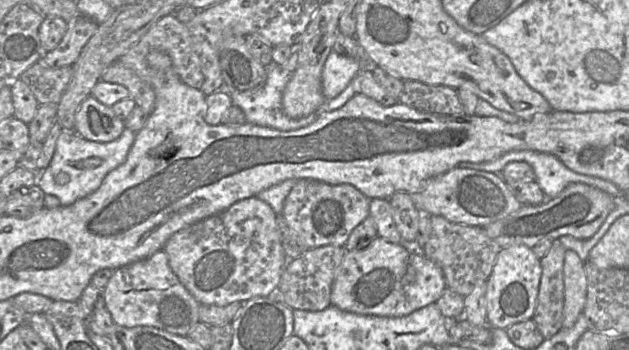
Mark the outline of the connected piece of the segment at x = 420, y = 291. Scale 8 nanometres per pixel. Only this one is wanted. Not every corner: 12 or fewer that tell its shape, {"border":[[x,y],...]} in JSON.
{"border":[[376,236],[345,252],[331,305],[404,317],[445,288],[437,264]]}

